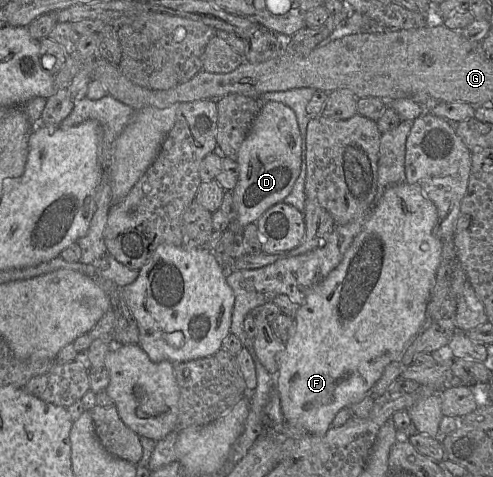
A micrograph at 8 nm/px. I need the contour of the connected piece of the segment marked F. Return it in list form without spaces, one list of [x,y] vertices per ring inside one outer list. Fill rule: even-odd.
[[[403,182],[389,187],[372,216],[345,253],[340,264],[311,291],[304,303],[299,306],[294,318],[294,334],[286,342],[285,349],[276,356],[278,366],[277,390],[282,413],[287,423],[294,427],[301,427],[311,435],[324,435],[331,428],[332,422],[340,410],[349,408],[372,393],[375,384],[381,378],[386,366],[397,359],[399,354],[424,326],[426,309],[435,285],[437,269],[442,261],[443,244],[436,235],[437,222],[437,209],[425,196],[419,185]]]

